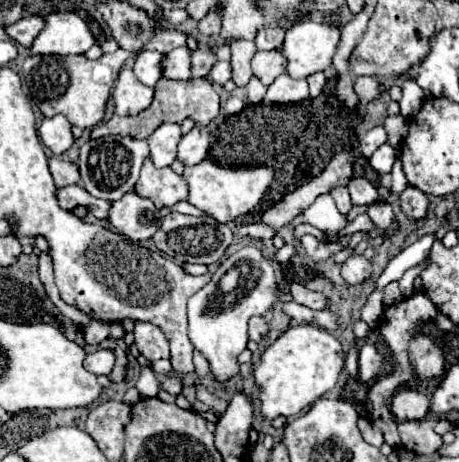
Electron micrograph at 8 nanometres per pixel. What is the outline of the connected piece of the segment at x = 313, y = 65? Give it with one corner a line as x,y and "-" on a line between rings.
299,21
287,29
283,55
287,57
287,73
305,79
333,65
333,55
341,39
341,27
317,21

